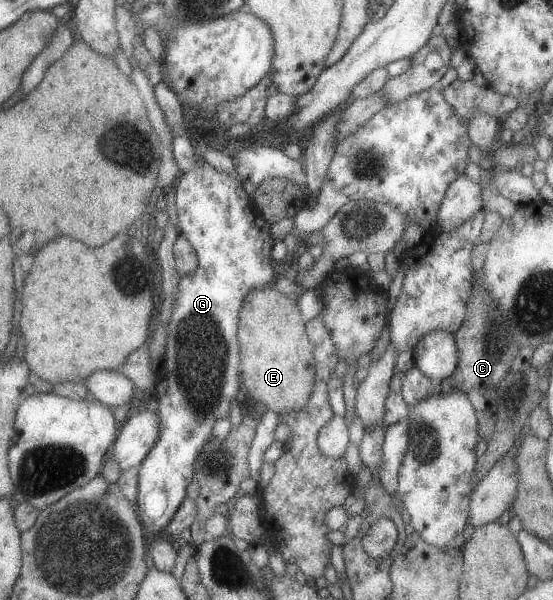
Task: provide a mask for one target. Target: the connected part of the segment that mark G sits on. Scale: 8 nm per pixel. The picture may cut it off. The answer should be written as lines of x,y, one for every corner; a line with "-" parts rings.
160,80
153,86
153,95
174,134
172,152
178,170
183,172
183,177
173,192
178,231
191,244
198,261
197,269
191,275
180,276
171,319
164,329
165,351
159,365
159,377
156,376
156,384
150,392
160,419
159,435
140,463
138,471
138,494
135,502
139,510
138,518
143,523
144,535
167,537
167,524
186,498
187,486
194,479
194,459
200,447
211,437
213,422
220,417
226,417
231,400
241,396
238,315
243,298
250,290
260,290
273,285
274,271
269,254
273,243
270,224
255,210
244,187
236,179
217,171
195,153
190,141
190,131
183,127
182,105
173,91

